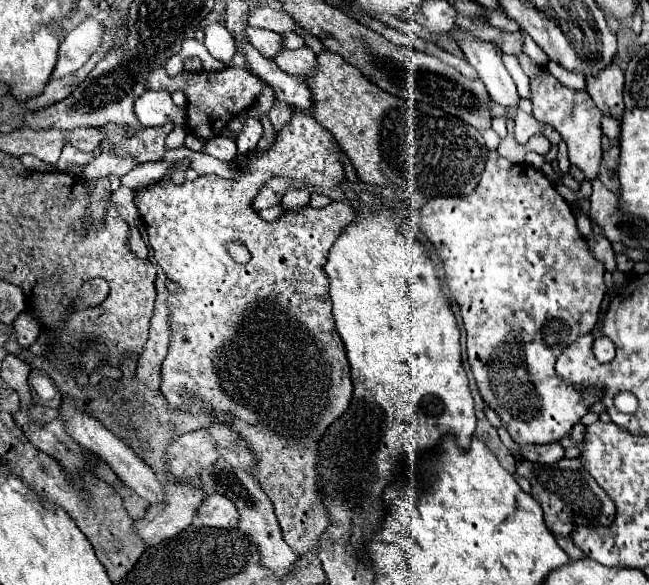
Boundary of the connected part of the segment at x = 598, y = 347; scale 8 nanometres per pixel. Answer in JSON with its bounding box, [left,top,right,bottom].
[593,337,616,363]

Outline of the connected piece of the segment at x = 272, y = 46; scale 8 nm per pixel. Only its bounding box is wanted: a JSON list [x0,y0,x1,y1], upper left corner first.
[245,27,283,59]

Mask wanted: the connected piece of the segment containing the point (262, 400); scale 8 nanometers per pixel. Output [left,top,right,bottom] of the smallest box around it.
[135,111,355,555]

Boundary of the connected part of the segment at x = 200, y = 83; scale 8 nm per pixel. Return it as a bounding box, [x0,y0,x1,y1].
[147,65,263,141]

